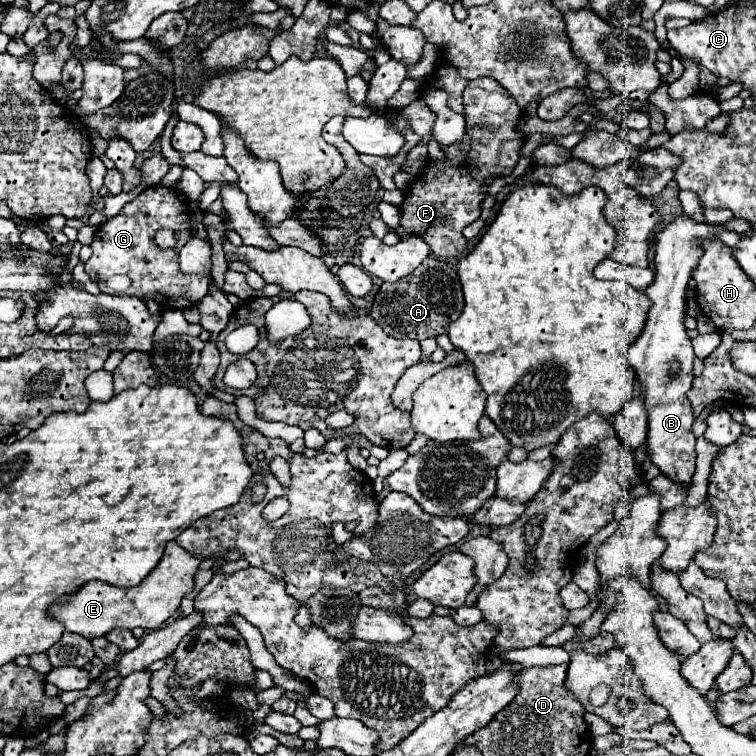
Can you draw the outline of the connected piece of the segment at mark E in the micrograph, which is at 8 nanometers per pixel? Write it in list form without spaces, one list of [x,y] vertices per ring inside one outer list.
[[[168,542],[162,560],[158,566],[136,586],[136,600],[128,598],[128,590],[116,588],[112,584],[94,580],[78,588],[74,594],[68,594],[66,600],[60,598],[48,608],[48,616],[60,622],[68,632],[82,634],[92,640],[96,636],[106,636],[114,628],[144,628],[158,630],[168,618],[172,618],[180,606],[184,594],[194,588],[194,572],[198,570],[198,560],[188,554],[178,542]]]

